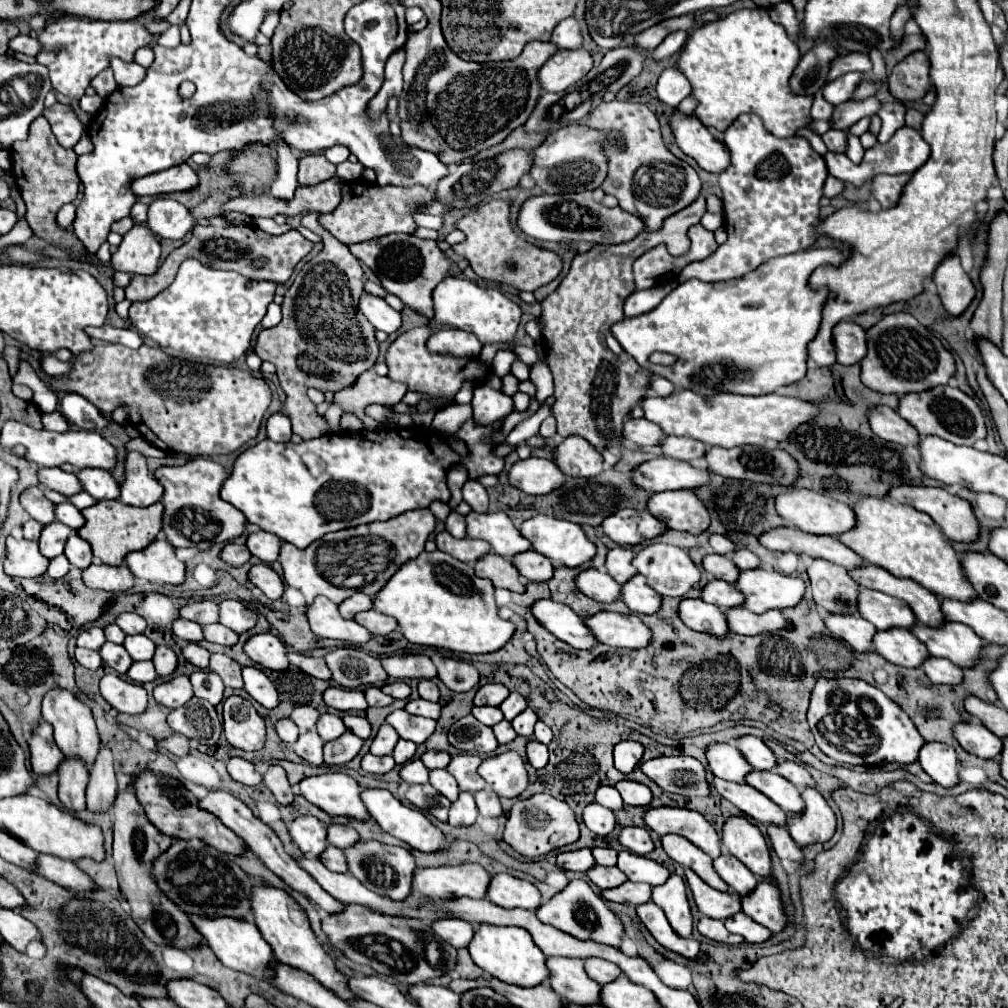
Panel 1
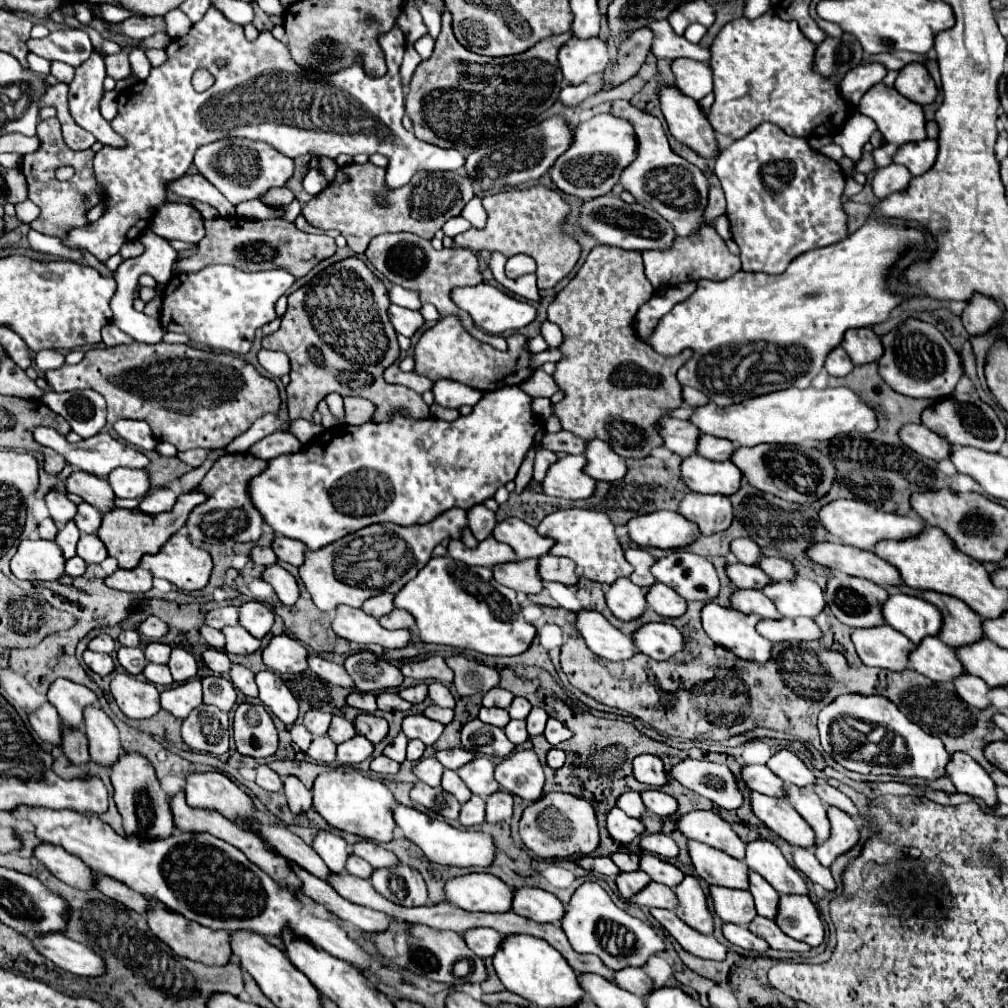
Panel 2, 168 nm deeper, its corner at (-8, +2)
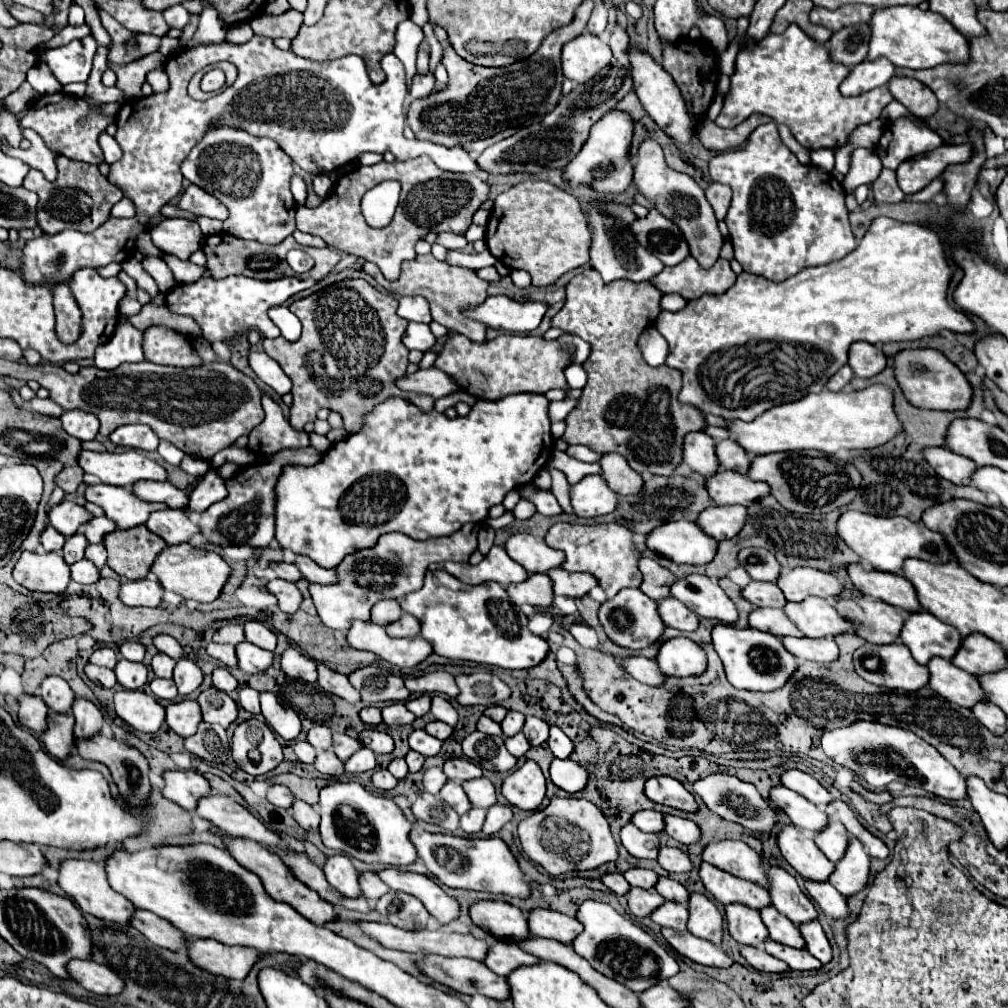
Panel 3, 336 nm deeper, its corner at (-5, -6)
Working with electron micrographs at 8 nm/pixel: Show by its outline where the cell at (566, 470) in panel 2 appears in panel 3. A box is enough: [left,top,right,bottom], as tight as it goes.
[570,476,618,518]

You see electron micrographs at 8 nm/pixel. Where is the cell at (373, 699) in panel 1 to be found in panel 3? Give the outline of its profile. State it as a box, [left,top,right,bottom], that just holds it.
[382,702,416,726]

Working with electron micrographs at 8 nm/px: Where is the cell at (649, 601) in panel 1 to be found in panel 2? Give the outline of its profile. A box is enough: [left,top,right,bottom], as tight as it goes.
[647,582,687,618]

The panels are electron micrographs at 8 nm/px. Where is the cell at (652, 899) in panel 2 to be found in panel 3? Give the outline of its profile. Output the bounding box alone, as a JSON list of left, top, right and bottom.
[650,902,688,932]

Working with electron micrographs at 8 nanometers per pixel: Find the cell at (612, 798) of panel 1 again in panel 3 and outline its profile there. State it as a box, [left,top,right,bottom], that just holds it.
[632,810,664,832]

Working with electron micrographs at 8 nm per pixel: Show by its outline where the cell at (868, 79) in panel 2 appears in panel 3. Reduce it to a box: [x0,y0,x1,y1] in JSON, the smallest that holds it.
[840,56,894,96]

